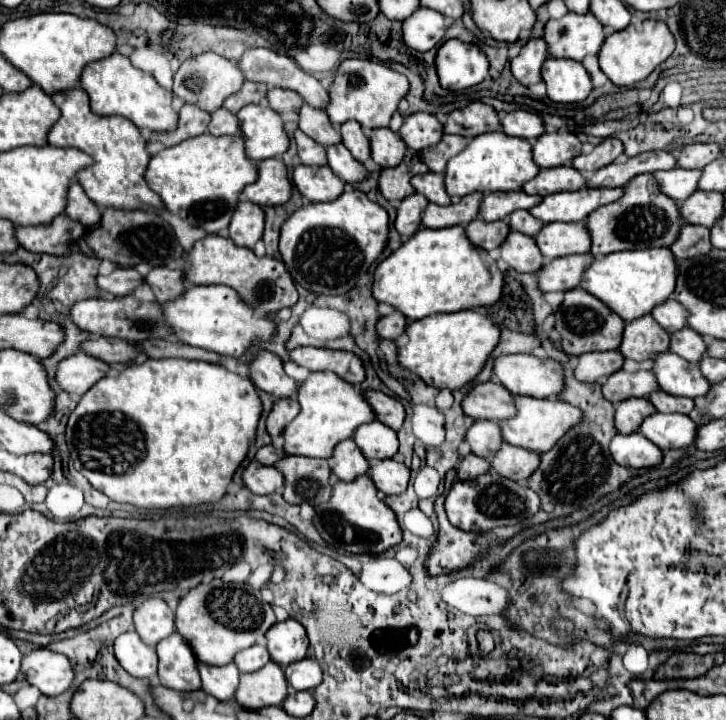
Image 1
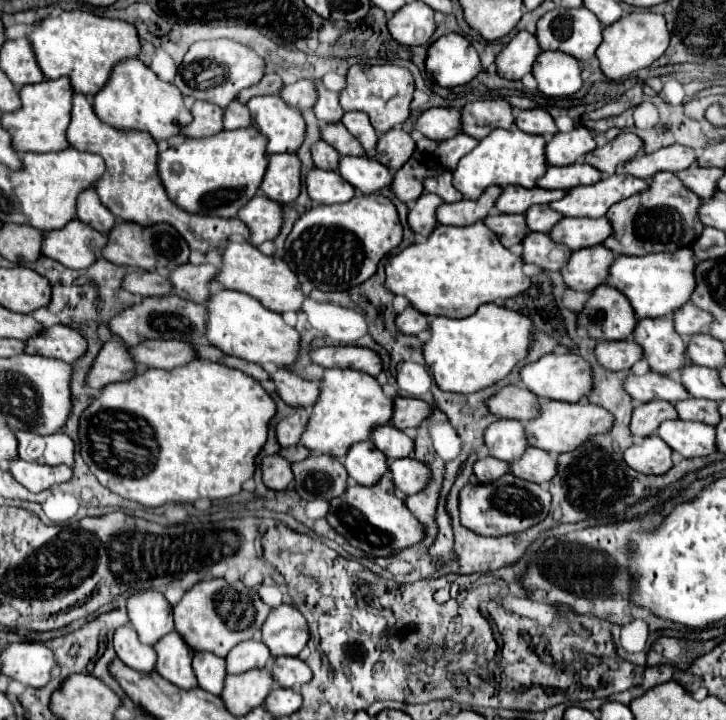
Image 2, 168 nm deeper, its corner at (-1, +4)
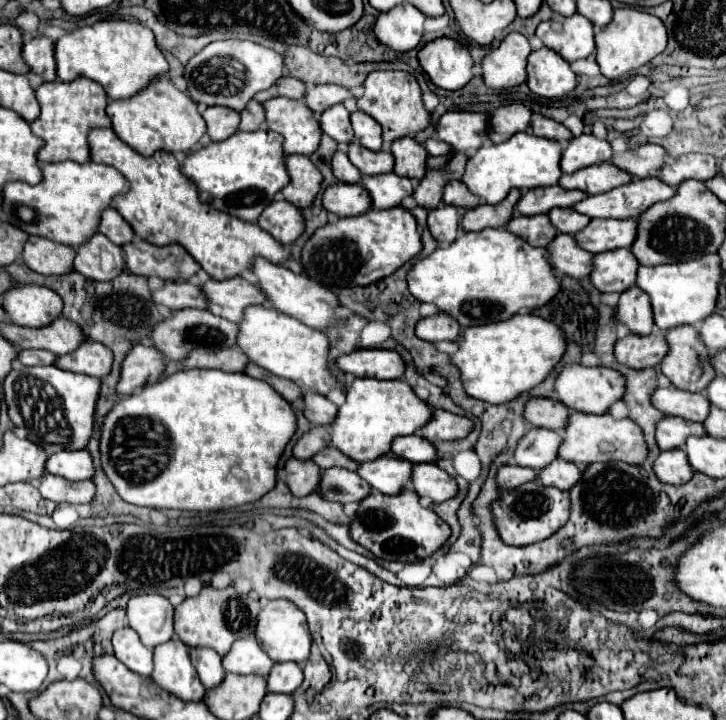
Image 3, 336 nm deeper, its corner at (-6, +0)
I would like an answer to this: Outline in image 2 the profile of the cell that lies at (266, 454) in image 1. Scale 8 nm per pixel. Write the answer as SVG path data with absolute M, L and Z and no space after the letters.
M297 444L297 446L293 446L293 448L281 448L281 450L279 450L279 456L289 458L289 462L305 460L309 454L311 454L311 452L309 452L305 446L301 446L301 444Z

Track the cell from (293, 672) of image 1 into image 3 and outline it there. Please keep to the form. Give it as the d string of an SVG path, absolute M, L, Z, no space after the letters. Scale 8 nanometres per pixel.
M284 662L284 664L274 664L266 682L268 682L268 692L282 692L282 694L292 694L304 680L302 666L296 662Z

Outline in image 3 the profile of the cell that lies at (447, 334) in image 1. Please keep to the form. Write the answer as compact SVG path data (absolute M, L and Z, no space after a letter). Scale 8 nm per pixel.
M516 314L510 320L482 324L462 330L460 350L452 354L452 362L462 372L462 382L472 398L504 404L520 394L540 386L566 352L562 330L534 314Z

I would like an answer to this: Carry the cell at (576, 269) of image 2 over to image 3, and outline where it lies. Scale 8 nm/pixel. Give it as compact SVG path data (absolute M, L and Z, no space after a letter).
M630 248L602 252L594 256L594 270L590 274L592 284L600 292L624 292L636 282L638 270L636 256Z

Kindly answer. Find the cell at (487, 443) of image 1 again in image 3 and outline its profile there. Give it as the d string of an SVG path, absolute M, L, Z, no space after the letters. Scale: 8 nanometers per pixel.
M532 428L520 442L514 452L514 460L518 466L528 466L534 470L542 470L548 462L556 460L556 450L560 448L562 434L546 428Z

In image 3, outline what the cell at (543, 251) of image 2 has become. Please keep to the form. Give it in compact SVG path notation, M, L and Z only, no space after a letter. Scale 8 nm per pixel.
M558 234L548 250L550 250L550 262L556 272L578 280L588 278L588 274L592 272L594 254L580 248L574 236Z

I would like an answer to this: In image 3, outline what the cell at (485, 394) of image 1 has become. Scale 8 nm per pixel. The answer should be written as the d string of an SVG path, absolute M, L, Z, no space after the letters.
M530 398L524 410L524 418L536 428L562 430L564 422L568 422L570 408L554 398Z

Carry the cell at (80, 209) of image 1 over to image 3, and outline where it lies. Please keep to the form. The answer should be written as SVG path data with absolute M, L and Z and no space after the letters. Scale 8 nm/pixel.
M106 208L102 212L102 220L100 220L98 228L104 236L108 236L108 240L112 240L118 246L124 246L124 244L132 242L134 236L136 236L132 226L114 208Z

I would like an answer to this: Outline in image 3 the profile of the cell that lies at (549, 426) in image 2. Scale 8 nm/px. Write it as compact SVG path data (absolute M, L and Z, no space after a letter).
M572 412L568 426L562 432L564 442L558 450L560 458L574 462L574 464L594 464L594 462L626 462L626 464L640 464L648 456L648 446L644 442L640 426L636 422L624 418L616 420L610 414L584 414L584 412Z

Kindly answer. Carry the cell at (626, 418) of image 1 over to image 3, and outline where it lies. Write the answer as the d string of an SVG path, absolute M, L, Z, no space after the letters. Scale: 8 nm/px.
M666 416L656 426L656 440L660 450L680 448L684 446L688 436L706 436L706 430L702 424L678 416Z

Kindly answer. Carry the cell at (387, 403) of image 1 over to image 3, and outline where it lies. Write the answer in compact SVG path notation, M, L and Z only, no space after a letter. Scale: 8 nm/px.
M434 410L434 418L424 428L420 428L420 434L432 444L436 444L444 440L466 438L472 430L474 430L474 422L470 418L446 410Z

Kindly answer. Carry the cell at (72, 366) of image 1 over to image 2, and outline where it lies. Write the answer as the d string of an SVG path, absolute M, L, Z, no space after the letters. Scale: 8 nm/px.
M107 342L103 344L103 350L99 350L91 370L87 372L85 386L89 390L99 392L103 386L111 382L129 380L133 376L133 368L135 362L127 354L127 346L117 342Z

